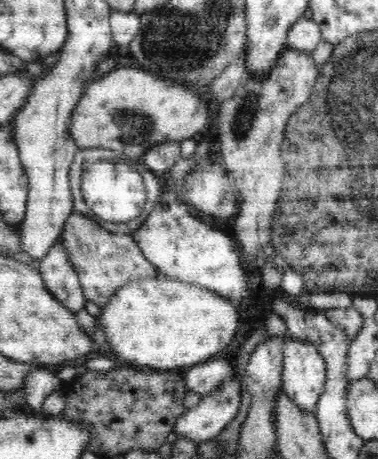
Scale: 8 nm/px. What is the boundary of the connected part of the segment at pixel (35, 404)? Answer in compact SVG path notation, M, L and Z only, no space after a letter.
M33 366L33 371L27 375L23 383L23 391L25 391L25 401L27 408L35 413L43 414L43 403L45 399L57 390L63 383L59 378L55 377L51 371L40 369Z

